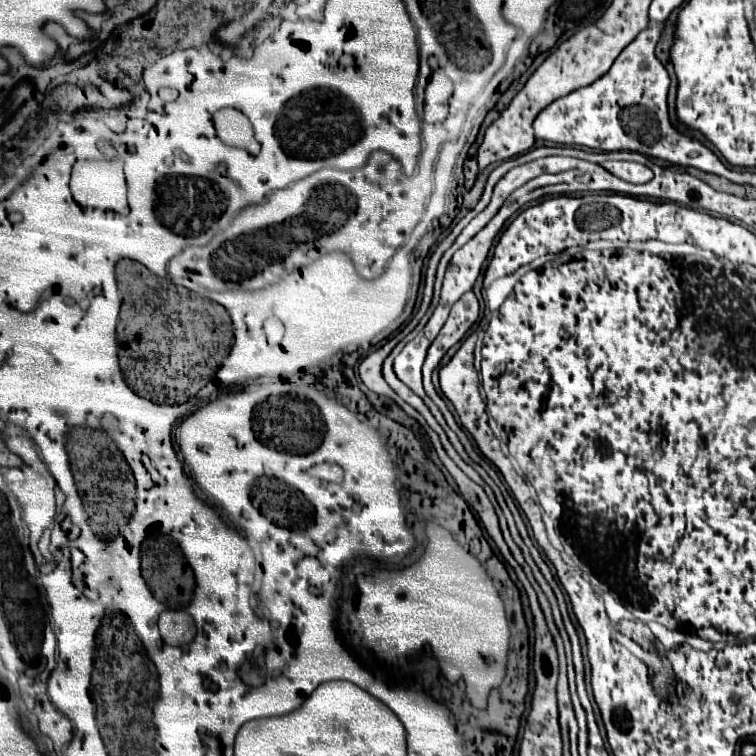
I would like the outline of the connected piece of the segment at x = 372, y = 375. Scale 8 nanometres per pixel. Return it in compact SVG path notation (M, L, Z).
M421 306L413 318L392 338L389 339L383 346L374 350L372 354L368 354L364 358L364 362L360 363L358 368L358 374L364 382L364 386L376 394L382 394L382 396L388 396L388 398L394 398L394 390L386 384L384 376L382 374L382 365L384 358L392 352L394 347L407 336L420 322L422 317L426 314L428 306Z

